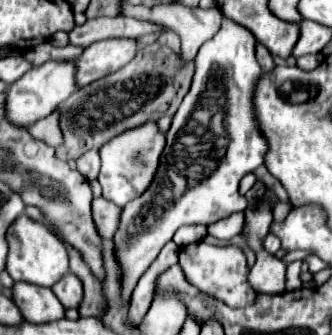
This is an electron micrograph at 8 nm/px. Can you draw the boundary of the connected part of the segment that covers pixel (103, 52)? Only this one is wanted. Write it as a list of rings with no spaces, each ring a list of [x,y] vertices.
[[[106,39],[96,41],[84,49],[84,53],[76,59],[76,85],[86,87],[96,79],[102,79],[126,63],[136,55],[136,41],[132,39]]]

